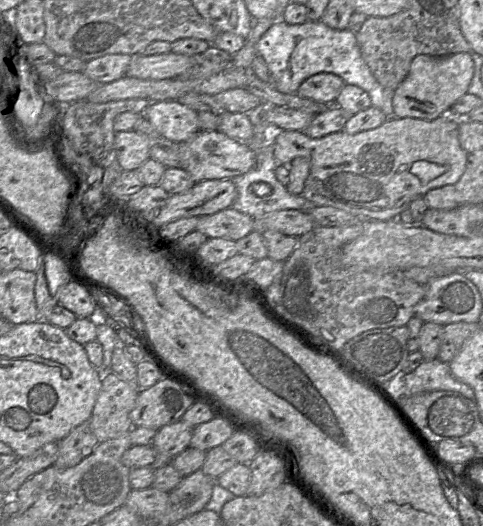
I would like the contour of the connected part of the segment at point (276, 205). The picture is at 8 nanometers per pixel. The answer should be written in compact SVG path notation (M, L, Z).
M261 103L248 113L253 123L254 134L247 144L255 154L255 166L247 173L231 179L237 190L237 197L233 202L232 208L252 218L260 218L281 210L295 209L309 212L314 207L313 204L303 195L289 193L286 187L276 178L275 169L281 164L278 164L274 157L274 143L280 129L265 120L265 110L268 105L271 104Z

